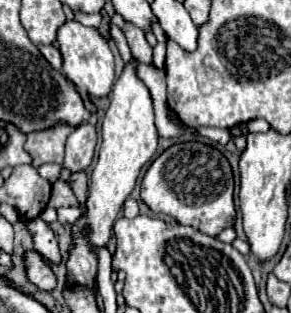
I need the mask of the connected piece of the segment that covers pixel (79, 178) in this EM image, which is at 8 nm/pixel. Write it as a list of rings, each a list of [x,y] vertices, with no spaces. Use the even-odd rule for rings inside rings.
[[[81,171],[81,173],[71,173],[71,179],[69,179],[69,185],[79,201],[79,209],[81,213],[85,213],[85,201],[87,201],[87,173]]]

